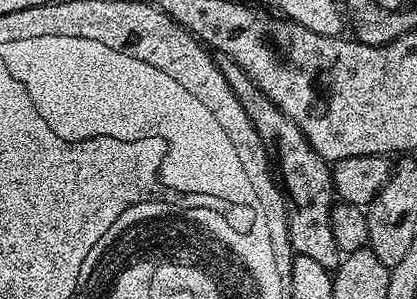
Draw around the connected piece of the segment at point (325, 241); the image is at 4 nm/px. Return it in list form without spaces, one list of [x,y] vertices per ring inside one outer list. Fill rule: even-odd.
[[[215,53],[214,63],[220,68],[224,80],[228,80],[228,88],[236,92],[236,100],[240,100],[244,112],[248,112],[256,128],[256,136],[260,136],[271,163],[276,167],[280,189],[286,199],[289,246],[293,253],[308,256],[331,272],[337,270],[344,255],[336,244],[336,236],[332,236],[330,227],[330,209],[336,201],[331,163],[320,156],[320,152],[316,152],[316,148],[308,144],[304,132],[300,132],[300,128],[292,124],[292,120],[288,120],[288,116],[284,116],[284,112],[280,112],[280,108],[276,108],[276,104],[272,104],[272,100],[268,100],[264,92],[260,92],[260,88],[256,88],[248,72],[244,72],[244,68],[240,68],[240,64],[232,60],[232,56]]]

